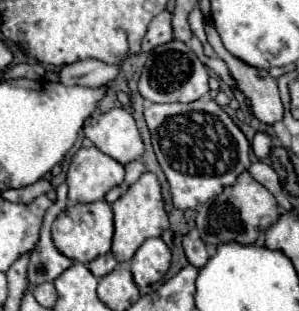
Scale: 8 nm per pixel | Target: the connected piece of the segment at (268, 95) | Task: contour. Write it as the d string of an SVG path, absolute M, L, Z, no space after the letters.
M211 23L205 25L205 33L207 33L207 41L215 49L217 57L221 57L225 61L225 65L229 67L229 73L237 81L237 87L241 89L241 93L251 101L253 115L267 125L275 125L277 121L281 121L283 103L279 99L277 81L269 75L269 71L253 69L253 67L245 65L243 61L239 61L237 57L233 57L223 47L219 33L215 31L215 27Z

